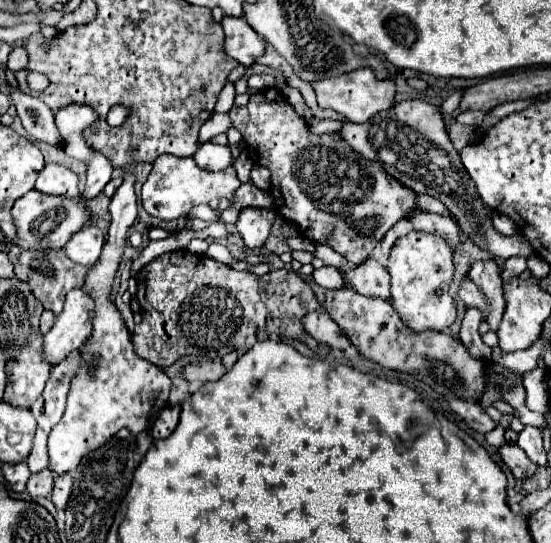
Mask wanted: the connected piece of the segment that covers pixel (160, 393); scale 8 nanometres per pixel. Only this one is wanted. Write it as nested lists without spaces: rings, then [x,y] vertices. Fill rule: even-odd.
[[[124,175],[124,183],[110,199],[110,229],[108,239],[102,249],[100,261],[86,273],[84,291],[94,301],[94,331],[82,347],[82,363],[70,383],[66,411],[58,425],[50,431],[48,437],[48,457],[50,469],[60,477],[70,473],[80,465],[84,455],[108,443],[120,429],[128,429],[138,435],[150,427],[150,409],[154,405],[168,405],[170,379],[168,375],[152,365],[146,359],[140,359],[130,343],[130,333],[126,329],[124,317],[110,299],[110,291],[114,285],[116,269],[122,261],[124,247],[128,243],[128,229],[136,219],[136,193],[134,193],[134,177]]]

